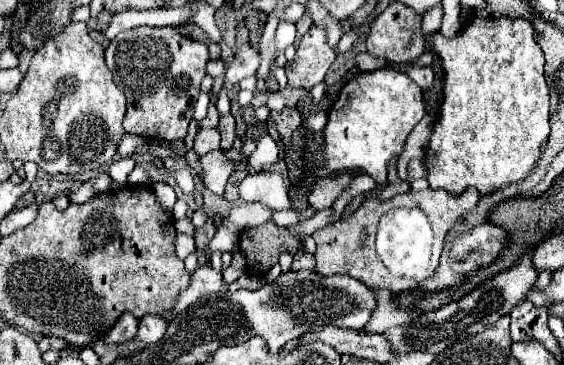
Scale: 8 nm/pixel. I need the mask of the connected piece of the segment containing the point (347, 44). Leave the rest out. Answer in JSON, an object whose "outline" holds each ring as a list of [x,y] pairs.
{"outline":[[[354,25],[348,33],[344,33],[342,35],[342,39],[340,39],[340,43],[336,45],[336,51],[342,55],[342,53],[346,53],[346,51],[350,51],[352,47],[354,47],[354,43],[356,43],[356,39],[358,39],[358,31],[360,31],[360,25]]]}

